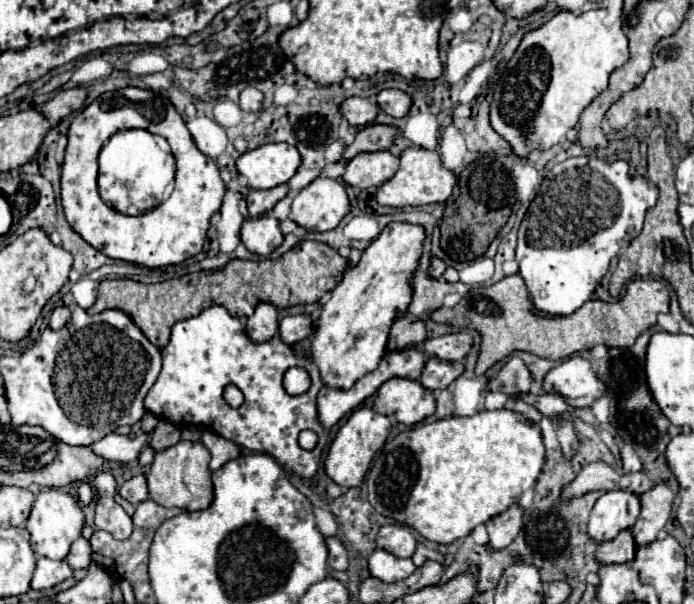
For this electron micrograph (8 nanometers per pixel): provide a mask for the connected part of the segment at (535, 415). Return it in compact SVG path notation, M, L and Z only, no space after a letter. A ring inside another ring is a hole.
M513 397L505 403L505 409L519 413L519 415L527 417L527 419L529 419L529 421L533 421L533 423L539 423L539 421L541 421L541 417L543 417L543 415L541 415L533 405L529 405L529 403L521 401L521 399L513 399Z

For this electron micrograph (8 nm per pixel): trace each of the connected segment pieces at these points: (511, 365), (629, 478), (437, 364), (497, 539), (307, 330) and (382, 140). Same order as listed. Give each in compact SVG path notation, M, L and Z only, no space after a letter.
M511 357L499 371L495 379L489 381L489 391L501 391L507 395L529 393L531 389L531 373L527 365L519 357Z
M629 473L629 475L623 475L621 481L619 481L619 489L625 489L625 491L631 491L635 495L643 495L645 491L653 489L657 483L651 481L645 473Z
M427 359L425 369L421 373L421 385L427 389L447 389L461 373L461 363L447 363L441 359Z
M515 503L505 513L489 519L487 521L487 531L489 531L489 543L487 545L491 549L497 549L497 551L505 549L521 531L521 525L523 525L521 517L523 517L523 509L521 509L521 505Z
M289 315L279 323L279 337L287 345L295 345L297 341L309 337L313 331L309 315Z
M373 123L373 125L367 125L363 127L355 141L347 147L345 151L345 159L353 159L357 153L361 151L383 151L383 149L389 149L393 139L397 135L397 127L391 127L391 125L379 125L379 123Z

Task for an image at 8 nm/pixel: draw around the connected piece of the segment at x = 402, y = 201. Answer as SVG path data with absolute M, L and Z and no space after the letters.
M409 147L401 153L399 171L393 179L385 181L377 187L377 203L387 207L409 207L409 205L427 205L427 203L443 203L451 197L457 179L451 171L441 165L441 157L437 151L427 151L421 147Z

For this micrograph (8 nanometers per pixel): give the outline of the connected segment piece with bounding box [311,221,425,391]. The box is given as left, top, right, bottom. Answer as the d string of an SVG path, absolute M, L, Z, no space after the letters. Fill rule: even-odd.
M393 221L363 251L359 263L343 271L341 281L331 291L331 299L321 305L321 315L311 341L311 359L321 373L323 385L347 391L363 375L377 369L387 353L393 321L403 317L411 305L411 277L423 253L423 239L423 225Z

